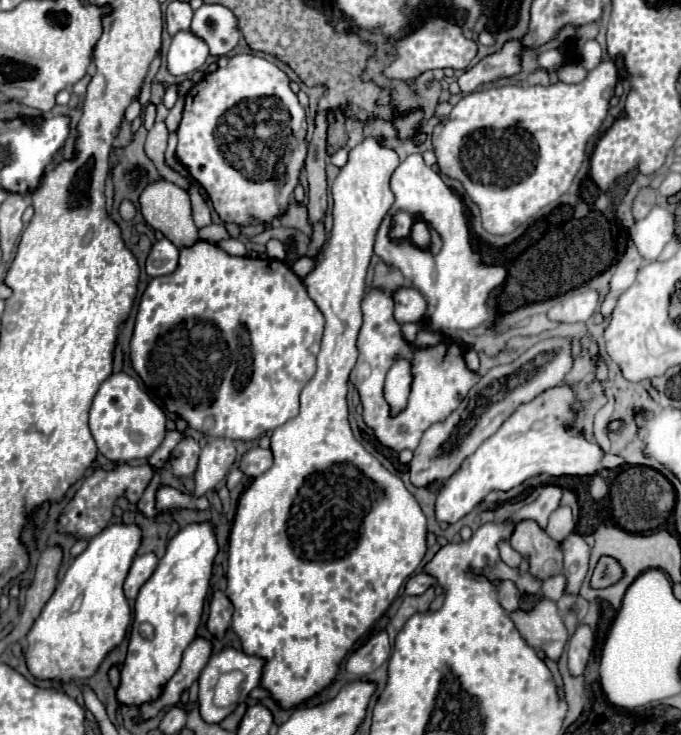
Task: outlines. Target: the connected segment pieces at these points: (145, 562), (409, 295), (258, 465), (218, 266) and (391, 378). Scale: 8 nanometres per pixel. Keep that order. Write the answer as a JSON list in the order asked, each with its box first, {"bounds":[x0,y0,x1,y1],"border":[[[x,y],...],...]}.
[{"bounds":[124,553,158,599],"border":[[[146,553],[146,555],[138,555],[132,561],[130,573],[126,577],[124,583],[124,593],[128,599],[136,599],[140,587],[150,579],[150,575],[154,573],[154,569],[158,567],[158,557],[154,553]]]},{"bounds":[394,287,427,323],"border":[[[406,287],[394,293],[394,317],[400,323],[422,323],[422,315],[426,315],[427,302],[415,288]]]},{"bounds":[238,447,272,477],"border":[[[254,447],[250,451],[246,451],[238,463],[238,469],[246,475],[246,477],[258,477],[264,471],[268,471],[272,465],[272,451],[270,449],[262,449],[262,447]]]},{"bounds":[130,239,324,441],"border":[[[200,239],[198,243],[194,243],[194,247],[180,249],[180,261],[178,261],[176,271],[172,271],[170,275],[154,277],[148,283],[148,287],[140,299],[140,305],[138,305],[136,325],[134,325],[134,333],[132,333],[132,341],[130,341],[130,357],[132,357],[132,367],[142,377],[148,393],[154,395],[154,399],[164,399],[158,403],[162,403],[168,411],[186,419],[192,429],[198,429],[208,437],[250,441],[250,439],[262,437],[266,431],[272,431],[272,429],[280,427],[282,423],[290,421],[294,415],[298,415],[298,395],[316,371],[316,355],[320,351],[322,331],[324,331],[322,311],[318,311],[318,305],[308,297],[302,279],[284,261],[232,257],[218,243]]]},{"bounds":[384,361,410,415],"border":[[[396,361],[388,375],[386,375],[386,385],[384,385],[384,397],[390,403],[392,415],[396,415],[398,411],[404,409],[406,405],[406,397],[410,393],[410,363],[408,361]]]}]

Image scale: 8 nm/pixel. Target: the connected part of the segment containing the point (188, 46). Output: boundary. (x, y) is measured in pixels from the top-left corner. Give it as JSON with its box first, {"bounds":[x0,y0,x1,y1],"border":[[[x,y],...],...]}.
{"bounds":[168,31,208,77],"border":[[[180,31],[172,37],[168,51],[168,71],[178,77],[190,77],[204,69],[208,61],[208,47],[190,31]]]}

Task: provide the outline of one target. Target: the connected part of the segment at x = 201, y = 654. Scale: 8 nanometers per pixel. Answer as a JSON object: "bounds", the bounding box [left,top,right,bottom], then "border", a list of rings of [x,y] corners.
{"bounds":[140,639,212,717],"border":[[[194,639],[192,645],[184,651],[184,659],[182,665],[178,669],[178,673],[168,681],[168,685],[164,687],[164,693],[158,701],[154,703],[146,703],[140,707],[140,713],[144,717],[154,717],[160,709],[164,709],[166,705],[176,705],[180,701],[180,695],[184,689],[188,689],[192,685],[194,679],[198,679],[202,667],[208,663],[212,653],[212,645],[206,639]]]}

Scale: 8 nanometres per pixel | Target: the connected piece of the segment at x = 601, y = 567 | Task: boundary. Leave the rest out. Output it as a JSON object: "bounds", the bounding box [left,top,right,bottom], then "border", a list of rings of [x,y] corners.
{"bounds":[592,557,622,587],"border":[[[602,557],[592,575],[592,587],[608,587],[614,585],[622,577],[620,565],[612,557]]]}

